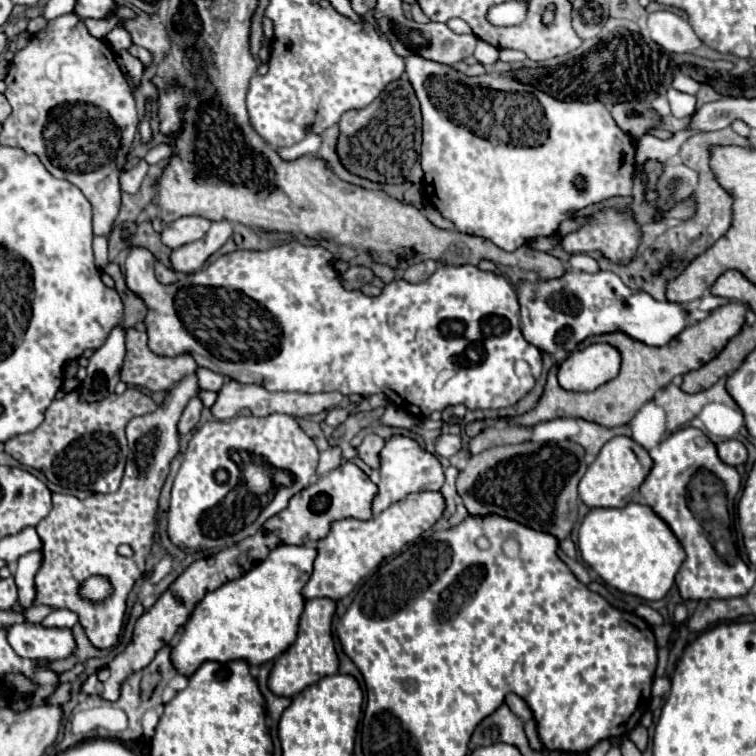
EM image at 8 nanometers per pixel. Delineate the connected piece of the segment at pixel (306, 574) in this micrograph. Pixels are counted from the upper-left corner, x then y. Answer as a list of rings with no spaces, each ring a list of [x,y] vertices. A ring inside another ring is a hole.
[[[279,546],[267,560],[241,578],[209,592],[195,606],[181,640],[171,650],[173,668],[183,676],[191,676],[207,660],[245,660],[251,666],[261,666],[283,654],[297,636],[297,624],[305,604],[301,588],[311,578],[315,556],[317,550],[309,546]]]

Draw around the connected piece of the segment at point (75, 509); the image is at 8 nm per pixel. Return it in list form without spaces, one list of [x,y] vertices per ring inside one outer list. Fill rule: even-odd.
[[[189,374],[183,380],[179,380],[179,384],[175,384],[165,400],[157,406],[155,412],[147,414],[147,416],[135,416],[129,420],[125,432],[127,432],[127,440],[129,440],[129,456],[127,456],[127,468],[125,468],[125,476],[121,482],[121,488],[113,494],[93,494],[85,500],[79,500],[75,496],[69,494],[53,494],[53,508],[51,512],[37,524],[37,534],[43,540],[43,566],[35,578],[37,584],[37,598],[35,604],[49,604],[49,606],[57,606],[57,608],[69,608],[73,612],[79,614],[79,622],[87,632],[87,638],[91,640],[93,646],[97,648],[113,648],[117,644],[121,626],[123,626],[123,616],[125,616],[125,600],[127,594],[131,592],[131,588],[135,586],[137,578],[141,578],[141,574],[145,572],[145,560],[151,554],[151,546],[153,546],[153,534],[155,534],[155,510],[157,510],[157,502],[159,502],[159,494],[161,488],[165,484],[165,478],[169,474],[169,466],[173,462],[173,458],[179,452],[179,432],[177,432],[177,422],[181,418],[183,408],[187,406],[187,402],[199,392],[199,384],[197,384],[197,374]],[[119,544],[129,544],[135,554],[131,558],[123,558],[117,554]],[[89,576],[105,576],[111,584],[113,584],[113,594],[107,596],[101,602],[91,602],[79,596],[79,588],[81,584],[89,578]]]

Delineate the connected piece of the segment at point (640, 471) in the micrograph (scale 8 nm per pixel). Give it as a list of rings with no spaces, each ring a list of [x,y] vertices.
[[[629,436],[611,438],[597,458],[589,464],[585,476],[579,482],[579,500],[589,508],[623,508],[629,502],[637,500],[639,486],[647,478],[653,466],[651,456]]]

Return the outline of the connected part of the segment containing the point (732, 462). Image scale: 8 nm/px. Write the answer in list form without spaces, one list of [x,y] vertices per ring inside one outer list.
[[[725,440],[717,444],[719,458],[729,466],[739,466],[747,460],[747,448],[739,440]]]

